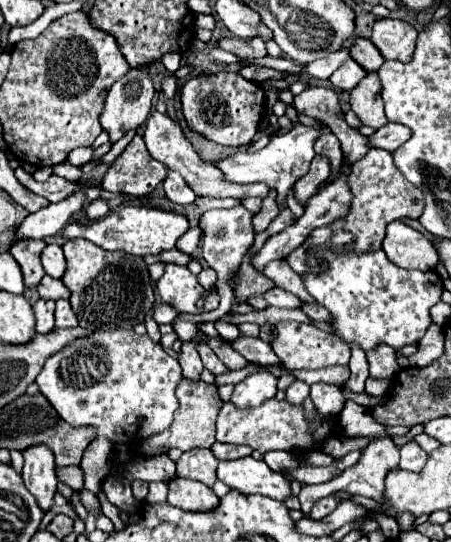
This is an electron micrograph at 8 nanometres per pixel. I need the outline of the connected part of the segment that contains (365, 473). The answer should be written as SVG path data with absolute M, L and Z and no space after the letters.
M373 439L363 451L361 451L361 457L359 461L345 469L339 477L327 481L327 483L319 483L319 485L303 485L301 493L299 493L299 501L301 501L301 511L303 515L307 517L313 503L317 499L323 499L327 495L331 495L333 491L347 491L351 495L365 495L365 497L371 497L371 499L377 499L377 501L383 501L383 479L385 475L391 471L391 469L397 469L397 463L399 463L399 447L391 441L391 439Z

